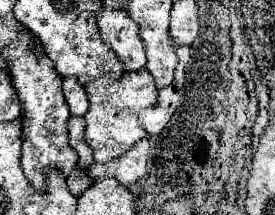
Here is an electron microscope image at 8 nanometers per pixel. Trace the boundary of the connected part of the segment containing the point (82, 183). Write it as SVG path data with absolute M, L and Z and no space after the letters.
M75 168L75 170L69 174L69 178L67 178L67 186L69 186L69 192L71 192L73 196L81 196L81 194L91 186L91 180L89 180L89 176L87 176L83 170Z

